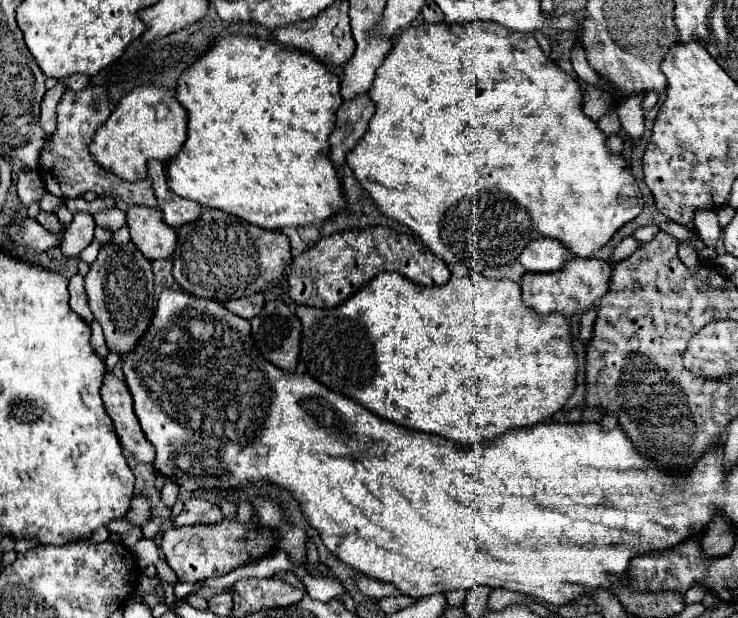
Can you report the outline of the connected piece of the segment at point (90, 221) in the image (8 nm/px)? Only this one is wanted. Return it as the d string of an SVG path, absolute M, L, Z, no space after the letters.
M76 213L72 223L68 225L62 243L60 243L60 251L66 257L78 259L78 255L82 253L82 249L86 249L92 243L92 235L94 235L94 217L88 213Z

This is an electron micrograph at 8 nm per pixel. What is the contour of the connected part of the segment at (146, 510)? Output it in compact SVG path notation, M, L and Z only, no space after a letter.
M132 495L130 499L130 507L126 511L126 515L122 517L124 521L144 527L152 517L152 507L150 507L150 499L146 495Z

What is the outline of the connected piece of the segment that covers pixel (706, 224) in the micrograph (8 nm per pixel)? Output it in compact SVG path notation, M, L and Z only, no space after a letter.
M698 209L694 213L694 227L696 227L698 237L704 241L704 245L710 249L716 249L716 243L720 237L716 213L712 209Z

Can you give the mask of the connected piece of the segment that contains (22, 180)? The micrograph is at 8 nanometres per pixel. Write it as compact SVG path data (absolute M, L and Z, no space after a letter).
M22 169L18 177L18 197L24 207L30 207L30 203L38 201L42 197L42 179L36 171Z

